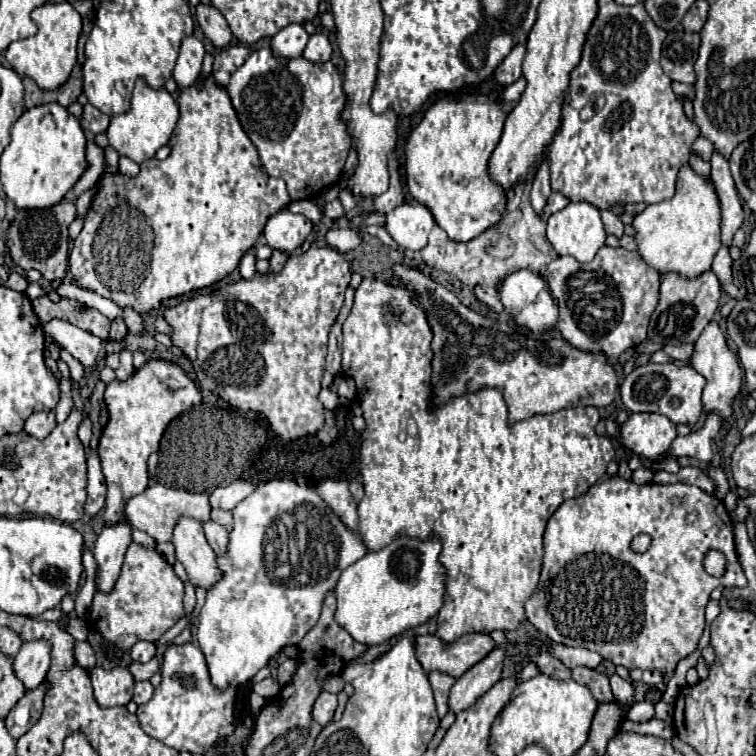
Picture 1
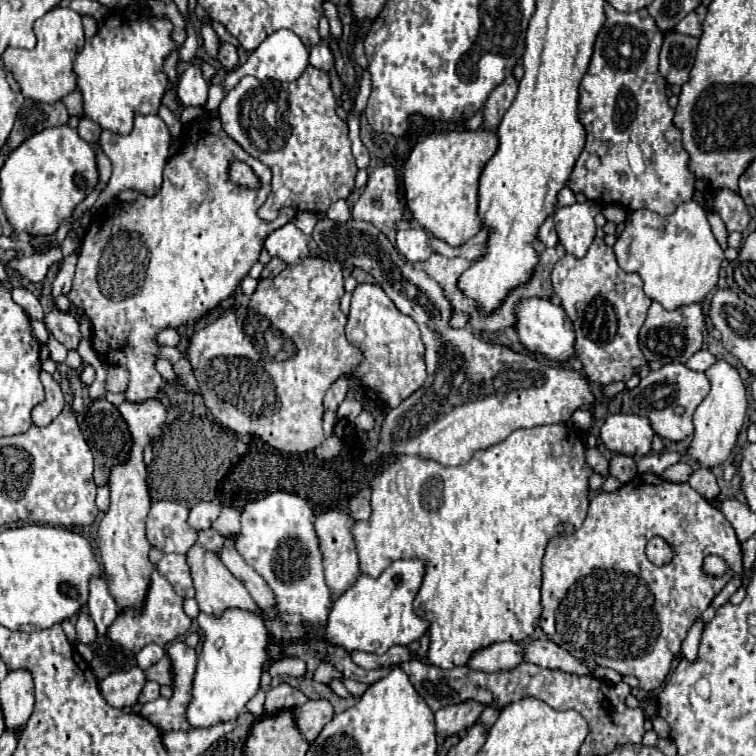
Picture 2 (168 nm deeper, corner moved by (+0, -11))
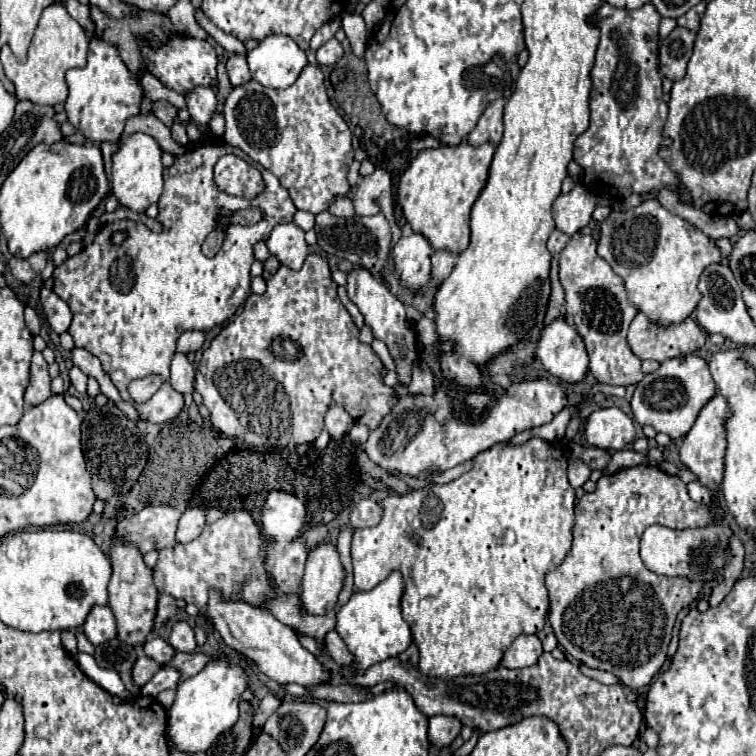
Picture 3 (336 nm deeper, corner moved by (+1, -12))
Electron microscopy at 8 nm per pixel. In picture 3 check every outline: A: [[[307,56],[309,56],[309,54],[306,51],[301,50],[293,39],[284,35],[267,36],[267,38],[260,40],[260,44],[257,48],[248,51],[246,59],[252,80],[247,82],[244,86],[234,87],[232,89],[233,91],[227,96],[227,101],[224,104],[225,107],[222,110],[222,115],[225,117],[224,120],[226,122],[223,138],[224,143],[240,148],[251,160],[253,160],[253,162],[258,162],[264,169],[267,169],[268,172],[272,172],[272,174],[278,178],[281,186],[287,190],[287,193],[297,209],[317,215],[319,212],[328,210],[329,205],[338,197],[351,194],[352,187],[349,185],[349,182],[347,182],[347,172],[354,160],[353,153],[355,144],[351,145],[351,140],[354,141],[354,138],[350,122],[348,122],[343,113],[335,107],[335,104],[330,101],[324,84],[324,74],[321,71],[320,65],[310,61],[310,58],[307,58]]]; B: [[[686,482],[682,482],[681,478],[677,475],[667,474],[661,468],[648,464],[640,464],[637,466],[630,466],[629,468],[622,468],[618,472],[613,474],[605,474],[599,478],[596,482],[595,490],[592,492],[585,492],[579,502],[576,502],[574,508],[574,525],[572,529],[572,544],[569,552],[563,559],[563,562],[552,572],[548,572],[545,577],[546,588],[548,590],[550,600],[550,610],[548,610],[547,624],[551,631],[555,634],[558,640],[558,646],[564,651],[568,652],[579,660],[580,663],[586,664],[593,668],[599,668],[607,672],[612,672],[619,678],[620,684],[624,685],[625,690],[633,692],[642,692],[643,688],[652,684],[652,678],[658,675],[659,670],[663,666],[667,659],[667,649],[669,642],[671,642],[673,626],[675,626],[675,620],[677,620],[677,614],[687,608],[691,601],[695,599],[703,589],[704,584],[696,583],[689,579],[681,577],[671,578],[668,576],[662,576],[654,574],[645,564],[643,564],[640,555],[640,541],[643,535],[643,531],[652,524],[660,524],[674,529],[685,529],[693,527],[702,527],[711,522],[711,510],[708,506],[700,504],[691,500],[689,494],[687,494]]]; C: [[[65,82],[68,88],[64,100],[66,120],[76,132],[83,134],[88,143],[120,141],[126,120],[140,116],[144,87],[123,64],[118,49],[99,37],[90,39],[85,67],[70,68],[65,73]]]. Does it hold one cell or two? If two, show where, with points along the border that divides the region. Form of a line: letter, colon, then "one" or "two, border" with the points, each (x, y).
A: two, border (310, 61), (287, 87), (267, 87), (256, 79), (252, 79)
B: one
C: one

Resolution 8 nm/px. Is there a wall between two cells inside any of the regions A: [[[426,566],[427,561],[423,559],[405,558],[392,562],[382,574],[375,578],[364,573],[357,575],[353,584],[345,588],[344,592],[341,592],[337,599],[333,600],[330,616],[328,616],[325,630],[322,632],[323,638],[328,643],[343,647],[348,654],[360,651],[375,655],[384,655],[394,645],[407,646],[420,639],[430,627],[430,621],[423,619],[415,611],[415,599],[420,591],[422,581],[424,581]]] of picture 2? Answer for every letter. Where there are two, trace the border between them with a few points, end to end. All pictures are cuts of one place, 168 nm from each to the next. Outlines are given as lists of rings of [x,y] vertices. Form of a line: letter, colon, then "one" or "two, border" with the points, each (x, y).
A: one

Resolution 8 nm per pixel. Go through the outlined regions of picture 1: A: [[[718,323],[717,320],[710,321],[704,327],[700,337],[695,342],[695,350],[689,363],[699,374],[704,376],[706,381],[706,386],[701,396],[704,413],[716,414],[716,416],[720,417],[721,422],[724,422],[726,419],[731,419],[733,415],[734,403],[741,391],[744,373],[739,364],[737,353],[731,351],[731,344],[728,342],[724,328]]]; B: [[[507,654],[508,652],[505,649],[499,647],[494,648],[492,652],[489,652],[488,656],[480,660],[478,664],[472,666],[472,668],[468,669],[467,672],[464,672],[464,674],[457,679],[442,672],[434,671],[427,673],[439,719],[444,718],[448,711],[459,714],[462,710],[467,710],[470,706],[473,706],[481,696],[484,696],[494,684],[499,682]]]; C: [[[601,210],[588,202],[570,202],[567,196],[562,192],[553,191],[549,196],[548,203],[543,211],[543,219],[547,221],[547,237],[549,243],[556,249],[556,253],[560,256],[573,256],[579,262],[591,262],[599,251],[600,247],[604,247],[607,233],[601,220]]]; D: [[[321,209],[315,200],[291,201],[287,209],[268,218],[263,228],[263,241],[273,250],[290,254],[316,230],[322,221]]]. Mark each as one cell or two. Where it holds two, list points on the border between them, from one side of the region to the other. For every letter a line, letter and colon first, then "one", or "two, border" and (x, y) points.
A: one
B: two, border (455, 679), (449, 688), (447, 696), (447, 707), (449, 710)
C: two, border (570, 202), (554, 211), (546, 220)
D: two, border (287, 209), (305, 215), (316, 227)

